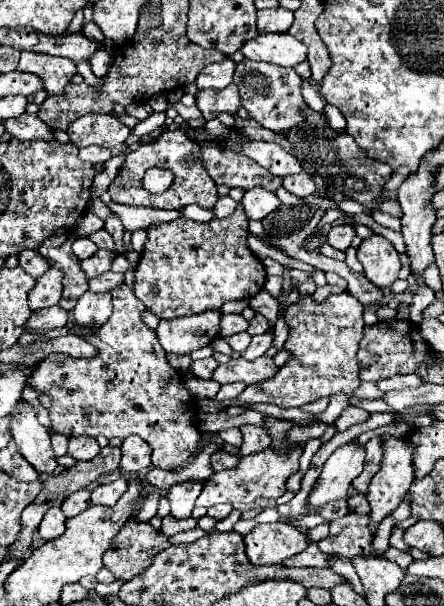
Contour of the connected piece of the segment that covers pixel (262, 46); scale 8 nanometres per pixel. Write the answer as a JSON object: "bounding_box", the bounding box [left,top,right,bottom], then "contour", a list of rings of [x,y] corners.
{"bounding_box":[240,33,306,67],"contour":[[[260,33],[254,39],[248,39],[240,51],[246,59],[282,67],[296,67],[300,61],[306,61],[306,47],[288,33]]]}

